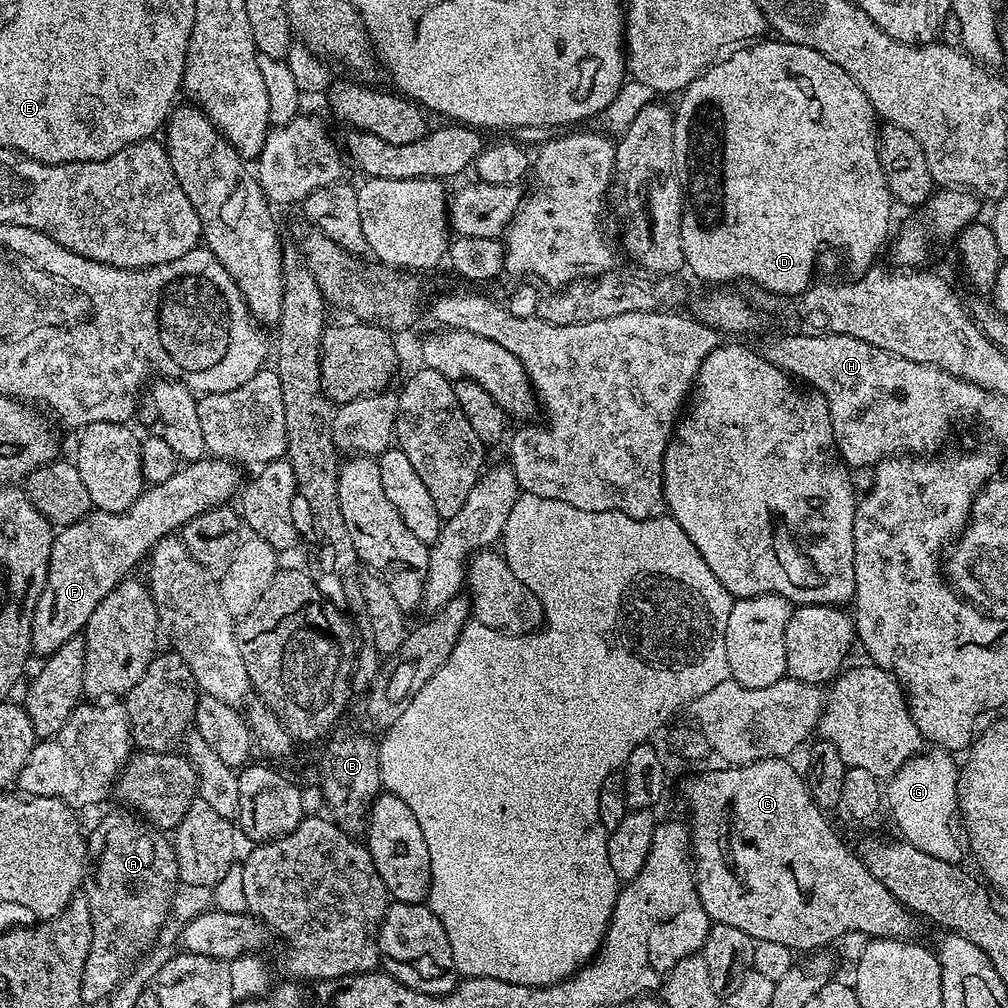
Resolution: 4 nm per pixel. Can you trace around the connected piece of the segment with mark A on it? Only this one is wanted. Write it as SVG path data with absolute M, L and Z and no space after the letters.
M131 811L112 812L96 824L96 829L86 836L90 857L90 883L86 888L90 906L92 937L90 954L86 954L86 966L82 966L81 1001L85 1005L104 1000L120 984L120 979L128 972L128 967L151 946L160 932L160 927L168 920L172 899L180 884L178 862L173 841L159 828L137 818Z

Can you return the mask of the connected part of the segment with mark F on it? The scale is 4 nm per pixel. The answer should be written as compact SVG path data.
M205 458L196 460L193 464L177 467L176 472L164 482L158 482L145 487L143 492L132 506L120 513L106 513L93 510L78 522L68 524L55 533L50 550L48 563L48 577L44 583L44 591L36 602L36 609L32 612L32 626L30 629L30 648L40 658L47 658L62 646L71 636L83 633L86 622L94 610L98 610L98 602L106 598L116 587L126 579L128 572L140 559L147 557L156 543L179 533L186 522L190 522L198 514L211 508L222 508L229 503L228 500L237 495L242 488L240 480L241 469L231 460L218 460Z

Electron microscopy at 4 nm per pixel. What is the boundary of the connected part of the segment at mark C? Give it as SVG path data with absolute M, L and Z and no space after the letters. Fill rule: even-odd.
M771 756L758 762L737 764L735 766L720 766L717 772L700 772L692 776L684 784L684 800L692 807L692 820L690 819L690 852L694 857L694 871L696 873L696 889L698 898L702 898L702 906L706 910L709 921L726 926L735 926L750 934L750 938L759 943L778 942L778 946L786 946L793 953L812 952L815 948L824 948L827 944L835 945L850 930L858 930L869 938L877 936L894 936L897 938L911 937L913 913L904 905L898 903L894 894L866 870L855 851L848 849L848 844L828 825L825 809L820 808L808 789L807 779L796 773L796 768L787 759Z

